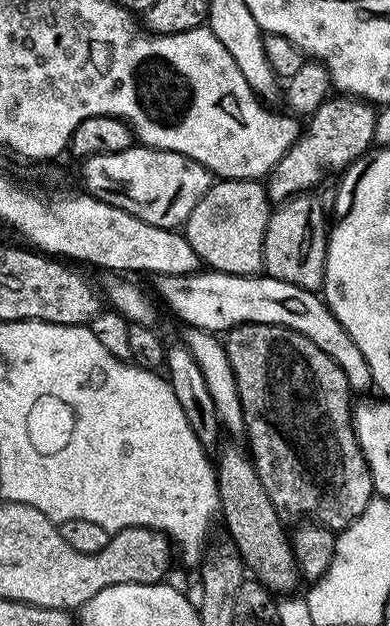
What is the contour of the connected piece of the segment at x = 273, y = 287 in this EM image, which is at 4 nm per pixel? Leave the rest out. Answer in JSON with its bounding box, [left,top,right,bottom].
[157,270,373,391]

